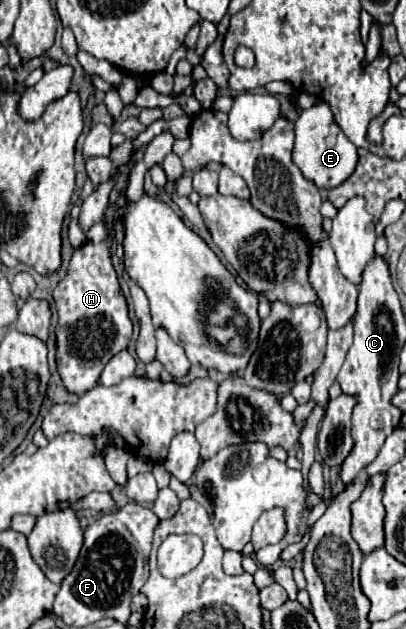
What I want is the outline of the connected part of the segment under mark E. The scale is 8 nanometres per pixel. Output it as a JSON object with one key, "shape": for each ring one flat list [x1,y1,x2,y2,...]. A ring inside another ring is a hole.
{"shape":[[324,101,320,105,302,111,294,127,296,127,296,141,292,149,292,161,302,171,302,175,308,181,312,181,318,189,338,187,354,173,354,167,358,163,358,149,336,125,330,107]]}

